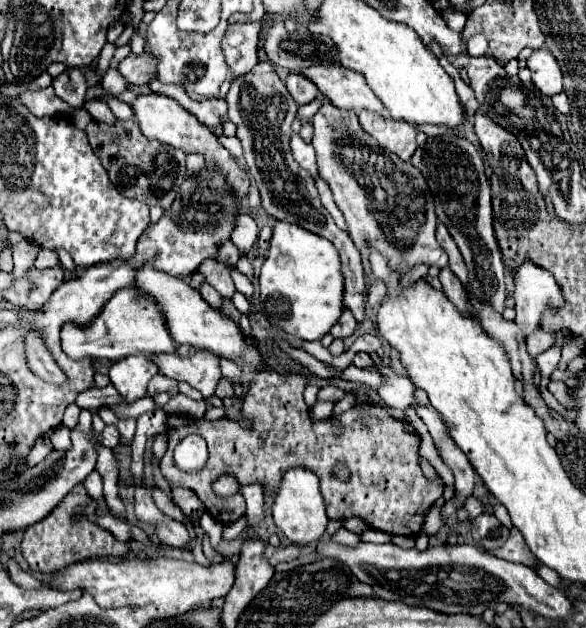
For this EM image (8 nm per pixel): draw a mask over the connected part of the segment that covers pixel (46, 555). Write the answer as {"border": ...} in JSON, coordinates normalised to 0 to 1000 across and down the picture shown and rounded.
{"border":[[[135,769],[121,785],[108,791],[108,798],[70,830],[49,836],[43,842],[39,861],[36,861],[36,877],[46,896],[53,900],[56,909],[70,912],[94,912],[101,906],[111,906],[125,896],[145,893],[145,890],[172,890],[172,887],[217,887],[224,881],[224,865],[220,861],[203,861],[189,846],[169,839],[166,833],[152,830],[148,823],[125,826],[128,811],[148,811],[148,804],[159,798],[159,791],[148,785],[142,769]]]}

